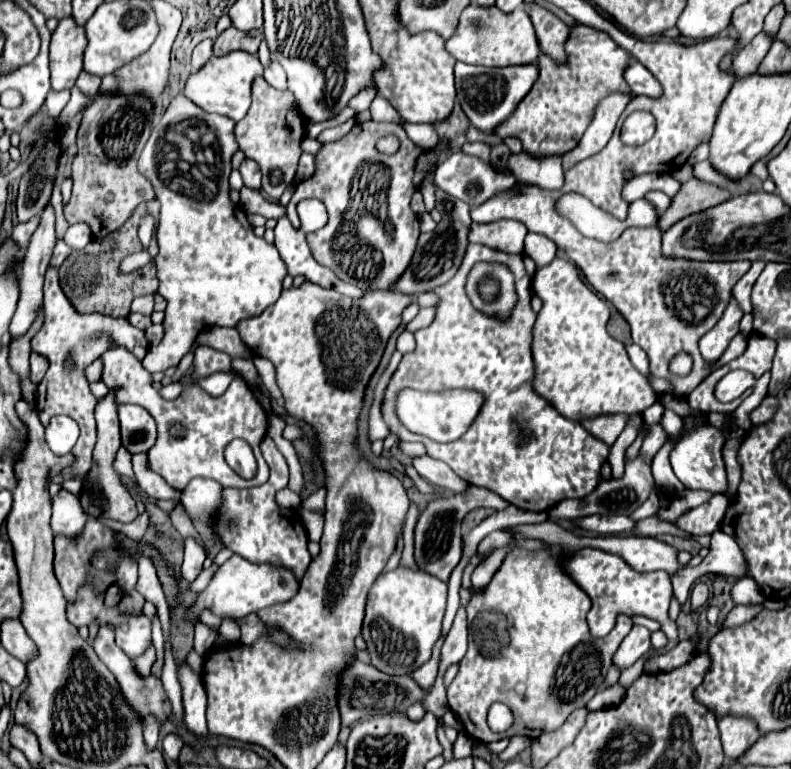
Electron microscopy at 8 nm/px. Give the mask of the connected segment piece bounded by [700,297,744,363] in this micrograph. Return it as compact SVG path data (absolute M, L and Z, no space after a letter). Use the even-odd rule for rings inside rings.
M732 297L726 311L724 311L724 315L722 315L722 319L714 325L712 331L708 331L700 339L700 353L702 353L704 361L714 363L722 357L722 353L726 351L732 337L740 333L742 315L744 315L744 311L740 309L740 305L736 305L736 299Z

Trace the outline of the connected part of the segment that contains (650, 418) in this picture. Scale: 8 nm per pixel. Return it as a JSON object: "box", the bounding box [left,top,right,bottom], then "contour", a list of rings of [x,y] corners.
{"box":[644,401,664,425],"contour":[[[656,401],[650,409],[644,411],[644,421],[646,421],[648,425],[656,425],[656,423],[660,423],[662,413],[664,413],[664,407],[660,405],[660,401]]]}

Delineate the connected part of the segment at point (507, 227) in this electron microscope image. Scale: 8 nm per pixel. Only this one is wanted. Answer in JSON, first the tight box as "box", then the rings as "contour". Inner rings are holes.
{"box":[468,221,526,253],"contour":[[[494,221],[494,223],[472,223],[468,241],[480,243],[498,251],[508,253],[522,253],[524,251],[524,237],[526,227],[520,221]]]}

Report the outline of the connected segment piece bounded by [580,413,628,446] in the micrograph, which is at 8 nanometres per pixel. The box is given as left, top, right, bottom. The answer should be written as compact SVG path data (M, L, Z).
M618 413L594 419L584 419L580 424L592 435L611 446L626 427L627 421L626 415Z

